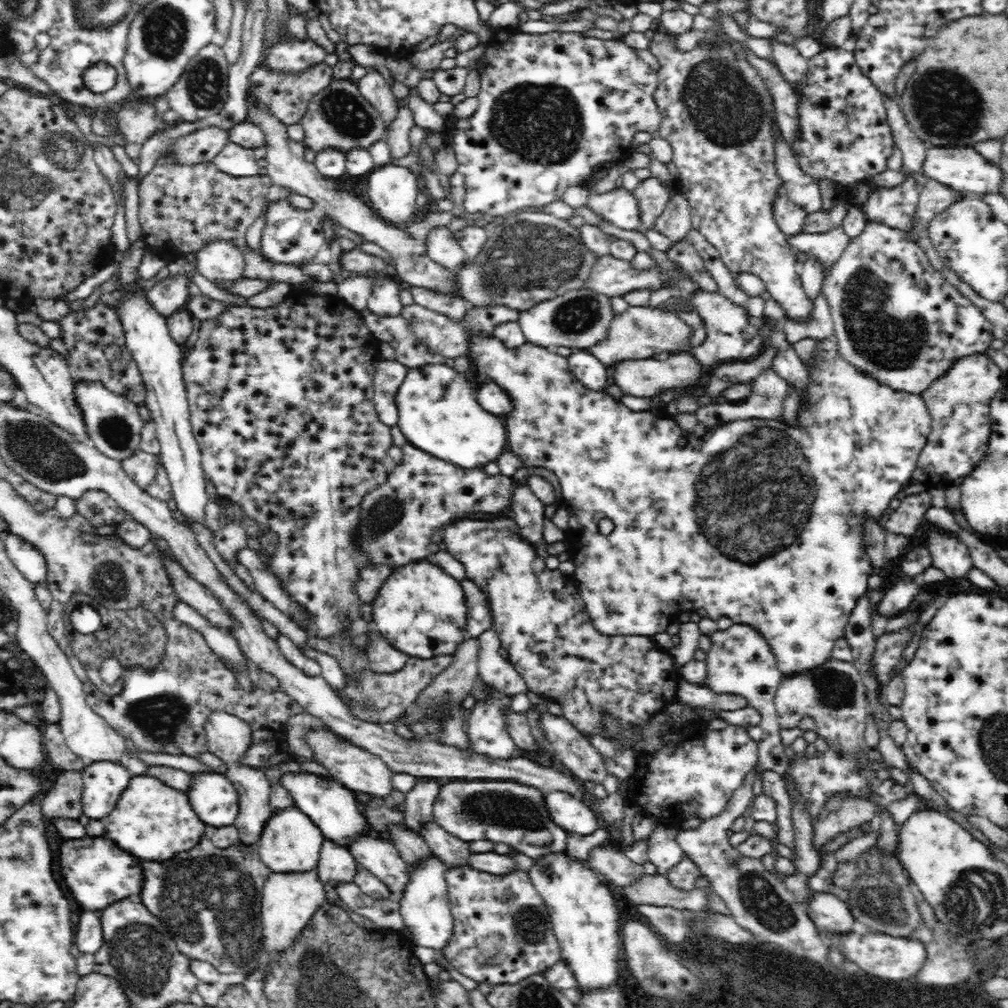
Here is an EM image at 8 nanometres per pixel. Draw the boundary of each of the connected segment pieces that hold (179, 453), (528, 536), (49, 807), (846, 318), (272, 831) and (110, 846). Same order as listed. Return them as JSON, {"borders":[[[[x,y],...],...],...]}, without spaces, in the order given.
{"borders":[[[[130,295],[121,300],[118,307],[124,321],[127,347],[147,390],[145,402],[156,424],[159,454],[171,484],[175,506],[188,524],[204,526],[208,504],[205,469],[202,465],[200,445],[190,421],[190,404],[183,381],[181,345],[169,333],[165,317],[152,311],[152,307],[144,301],[144,295]]],[[[526,485],[516,486],[507,517],[517,525],[517,532],[522,541],[534,549],[542,546],[546,520],[544,507]]],[[[70,769],[62,771],[54,780],[54,785],[40,800],[43,814],[51,818],[65,816],[78,819],[83,815],[81,794],[83,788],[83,774],[80,770]]],[[[867,224],[858,236],[854,236],[838,262],[833,264],[823,284],[834,321],[836,352],[850,366],[874,379],[876,384],[896,392],[921,396],[956,356],[986,352],[990,347],[993,324],[932,267],[920,246],[902,235],[902,230],[882,224]]],[[[297,807],[273,814],[266,823],[259,840],[258,850],[262,863],[274,875],[305,875],[316,871],[319,864],[319,850],[324,835],[319,828]]],[[[102,836],[70,837],[63,840],[54,855],[60,874],[72,898],[84,909],[96,911],[121,900],[138,895],[138,862],[128,852],[120,850],[110,838]]]]}

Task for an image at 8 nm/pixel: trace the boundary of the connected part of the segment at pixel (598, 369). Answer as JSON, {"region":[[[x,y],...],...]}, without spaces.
{"region":[[[571,348],[566,358],[570,370],[590,389],[606,390],[609,385],[606,365],[598,360],[589,349]]]}

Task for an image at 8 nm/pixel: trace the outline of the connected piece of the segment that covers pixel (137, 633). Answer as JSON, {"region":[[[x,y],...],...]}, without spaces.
{"region":[[[138,607],[127,611],[108,611],[102,608],[100,627],[90,634],[80,634],[72,623],[66,626],[66,636],[74,656],[80,661],[86,677],[92,684],[101,684],[102,694],[106,694],[107,682],[102,678],[101,666],[108,659],[116,659],[121,666],[150,665],[163,654],[167,632],[161,620],[151,610]]]}

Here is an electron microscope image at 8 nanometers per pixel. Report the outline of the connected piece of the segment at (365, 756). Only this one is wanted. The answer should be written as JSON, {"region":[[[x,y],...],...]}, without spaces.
{"region":[[[318,730],[318,732],[304,737],[308,737],[310,745],[315,748],[317,756],[319,756],[319,760],[322,760],[319,763],[324,765],[344,787],[367,793],[378,799],[392,794],[392,790],[395,790],[393,787],[394,771],[378,755],[359,746],[354,746],[344,739],[342,743],[338,743],[330,733],[326,734],[323,730]]]}

